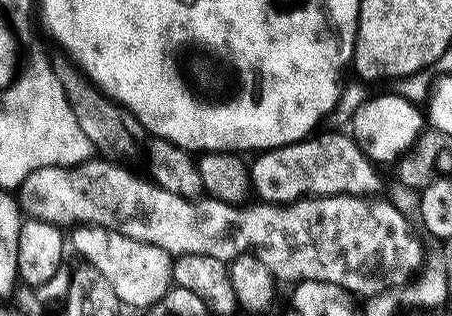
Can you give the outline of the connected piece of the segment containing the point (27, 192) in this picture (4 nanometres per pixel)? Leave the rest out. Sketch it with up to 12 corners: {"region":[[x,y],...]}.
{"region":[[111,159],[29,174],[21,209],[173,258],[251,254],[363,298],[424,264],[380,198],[170,194]]}

